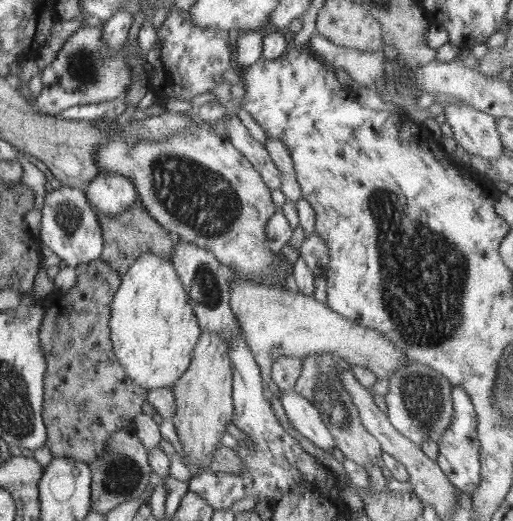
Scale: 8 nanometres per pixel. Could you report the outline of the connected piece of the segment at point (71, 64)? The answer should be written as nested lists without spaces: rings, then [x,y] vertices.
[[[104,24],[79,27],[58,50],[54,61],[41,73],[42,89],[35,98],[36,112],[55,115],[77,104],[98,104],[124,98],[132,82],[130,64],[126,56],[130,52],[128,40],[119,51],[109,53],[109,46],[103,41]]]

